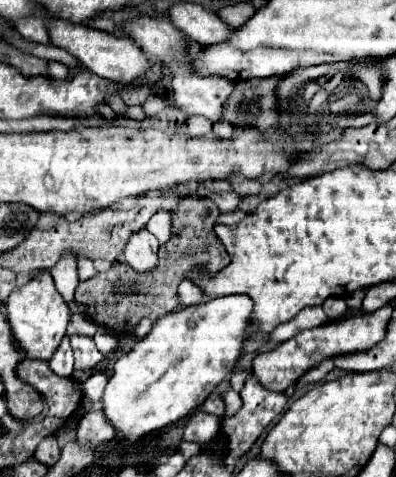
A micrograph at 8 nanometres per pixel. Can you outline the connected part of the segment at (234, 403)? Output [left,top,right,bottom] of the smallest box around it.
[223,390,243,416]

